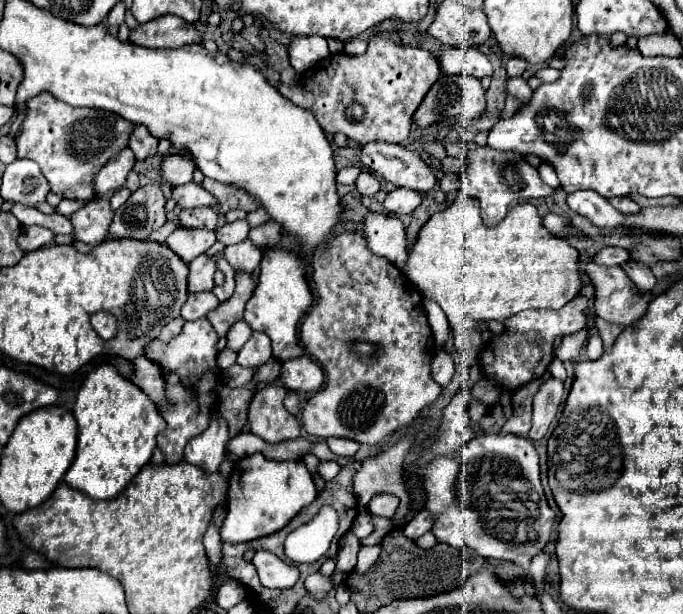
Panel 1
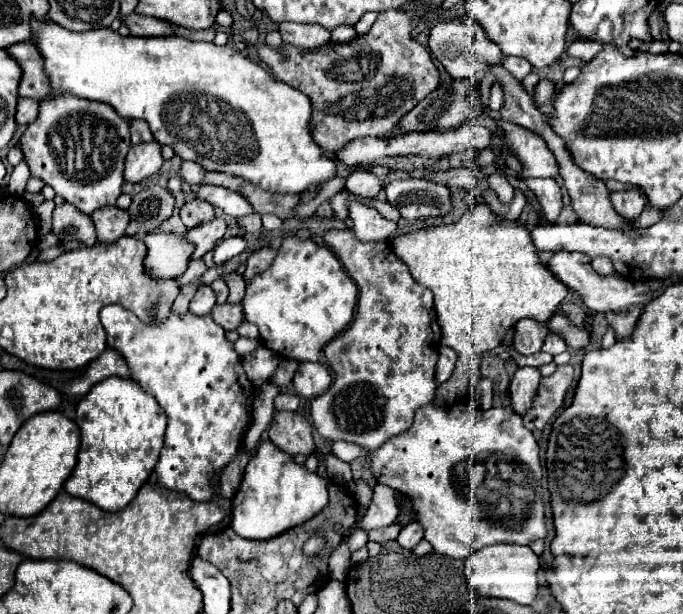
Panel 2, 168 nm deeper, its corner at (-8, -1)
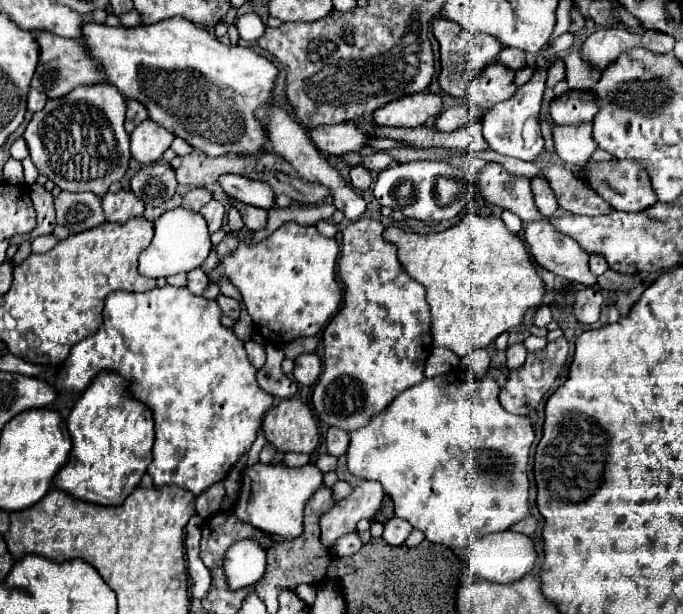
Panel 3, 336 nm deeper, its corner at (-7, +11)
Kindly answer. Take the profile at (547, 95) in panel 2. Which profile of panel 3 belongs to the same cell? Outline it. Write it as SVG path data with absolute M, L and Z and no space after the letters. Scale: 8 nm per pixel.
M557 60L557 62L553 62L553 66L549 68L549 76L547 76L547 86L549 88L553 88L559 80L563 80L565 78L565 64L561 62L561 60Z

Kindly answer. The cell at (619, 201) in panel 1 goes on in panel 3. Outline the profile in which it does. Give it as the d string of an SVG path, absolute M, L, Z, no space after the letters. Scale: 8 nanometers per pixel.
M611 158L603 162L589 160L587 170L585 170L585 182L615 210L637 212L657 202L647 170L641 164L635 164L635 160L619 160L619 158Z

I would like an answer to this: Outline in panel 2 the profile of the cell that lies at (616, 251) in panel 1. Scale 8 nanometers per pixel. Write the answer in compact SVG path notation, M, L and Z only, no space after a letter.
M600 256L600 258L594 258L592 260L592 268L602 274L602 276L608 276L608 274L614 274L614 268L612 268L612 260L608 260L608 256Z

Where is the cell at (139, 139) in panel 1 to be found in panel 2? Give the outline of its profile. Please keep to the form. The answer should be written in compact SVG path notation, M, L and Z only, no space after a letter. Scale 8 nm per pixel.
M132 120L132 144L142 144L142 142L152 142L154 136L144 120Z

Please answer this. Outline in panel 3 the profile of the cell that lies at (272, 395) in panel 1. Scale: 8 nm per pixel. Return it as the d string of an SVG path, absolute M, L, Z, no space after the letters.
M299 398L281 400L263 420L263 436L277 452L311 454L319 444L315 418Z

